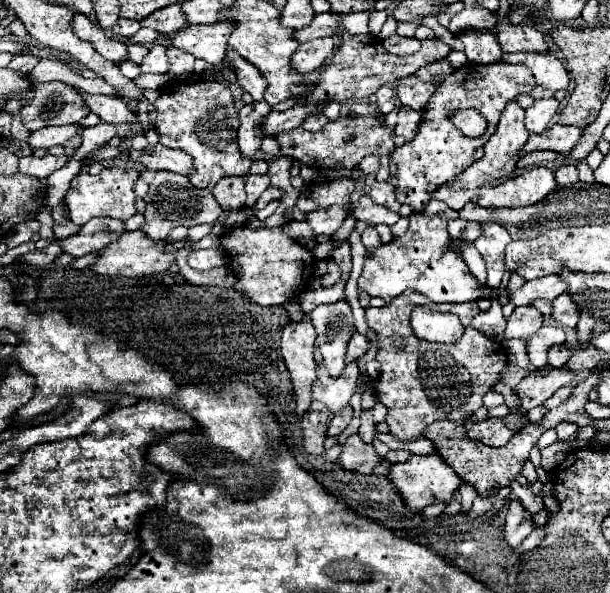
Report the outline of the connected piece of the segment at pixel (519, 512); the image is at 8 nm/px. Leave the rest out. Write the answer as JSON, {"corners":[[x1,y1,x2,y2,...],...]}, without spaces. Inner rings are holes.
{"corners":[[518,498,508,502,506,518,504,518,504,540,510,548,518,548,522,540,532,532,534,528,534,518,532,514,520,504]]}

